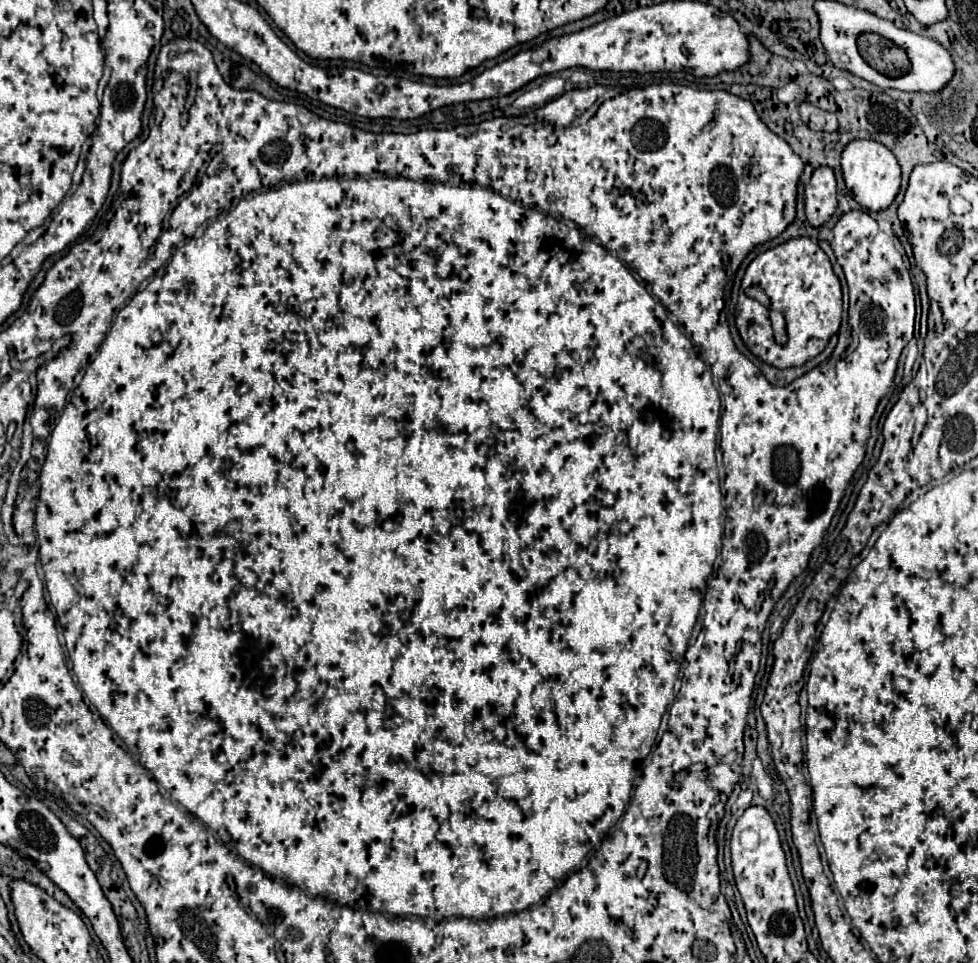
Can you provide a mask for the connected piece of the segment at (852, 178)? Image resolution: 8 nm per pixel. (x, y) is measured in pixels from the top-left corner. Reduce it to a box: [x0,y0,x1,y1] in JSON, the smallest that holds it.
[841,140,901,212]

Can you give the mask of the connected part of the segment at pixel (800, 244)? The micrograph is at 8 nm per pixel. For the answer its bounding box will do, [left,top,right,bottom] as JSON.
[737,238,841,368]

